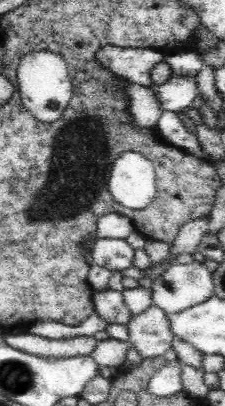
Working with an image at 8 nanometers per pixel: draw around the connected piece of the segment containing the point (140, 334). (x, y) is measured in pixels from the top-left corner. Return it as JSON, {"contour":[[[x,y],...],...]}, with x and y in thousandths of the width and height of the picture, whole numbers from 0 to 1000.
{"contour":[[[667,746],[618,776],[587,781],[564,798],[578,825],[569,845],[609,857],[609,867],[640,884],[720,879],[769,850],[778,833],[760,815],[747,773],[680,746]]]}

